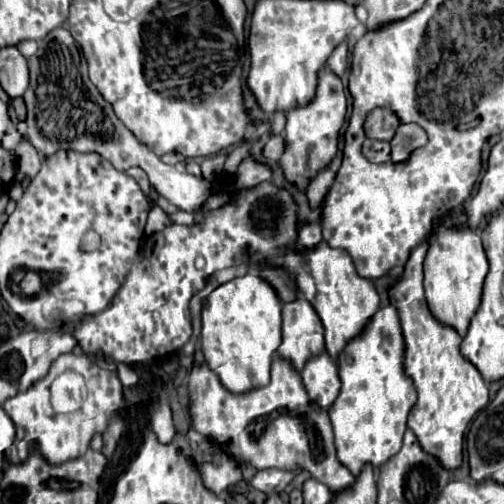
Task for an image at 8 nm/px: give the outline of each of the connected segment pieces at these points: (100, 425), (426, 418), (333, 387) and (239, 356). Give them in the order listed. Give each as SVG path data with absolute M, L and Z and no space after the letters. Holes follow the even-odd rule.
M64 353L60 355L46 377L42 377L40 381L36 381L28 391L18 393L14 397L10 397L2 407L4 411L12 417L14 425L16 425L16 439L14 445L6 451L6 457L12 463L22 463L26 461L26 455L30 453L32 445L38 445L38 449L42 451L44 459L48 459L48 463L58 465L64 463L68 459L76 459L82 457L86 453L86 449L90 447L90 439L94 433L102 433L110 421L110 415L114 415L114 411L118 411L122 407L124 395L122 395L122 383L118 379L118 375L114 371L108 369L100 369L90 357L86 355L74 355L74 353ZM66 369L74 369L78 371L84 379L86 379L86 387L88 387L88 397L84 401L84 405L68 415L60 415L52 411L50 405L50 395L48 395L48 387L50 383Z
M424 241L404 265L404 273L388 289L390 303L398 309L404 339L406 339L406 373L414 379L418 399L408 415L408 427L416 433L422 449L434 455L442 467L456 469L462 463L462 443L464 429L472 417L488 403L488 387L480 371L462 357L460 343L462 337L456 329L440 323L428 309L422 289L422 261L426 255L428 243Z
M326 351L308 359L308 363L302 369L302 381L306 385L308 397L326 411L340 393L338 365Z
M258 273L236 277L214 289L202 307L200 345L204 359L232 393L244 393L268 383L270 363L282 343L282 303L276 291Z

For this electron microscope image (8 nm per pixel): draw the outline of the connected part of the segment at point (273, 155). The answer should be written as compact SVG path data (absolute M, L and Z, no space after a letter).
M274 135L274 137L268 141L268 145L264 147L266 159L280 159L280 155L284 153L284 147L286 147L284 135Z

